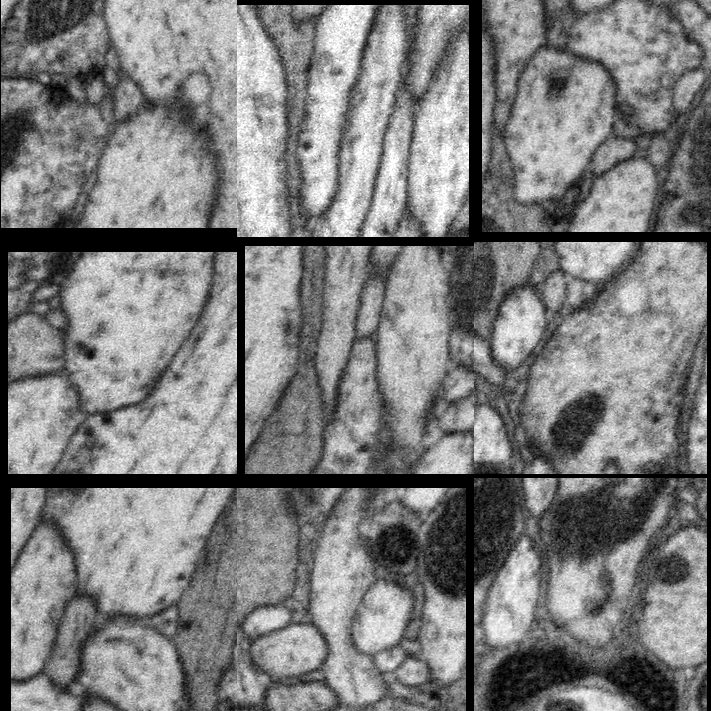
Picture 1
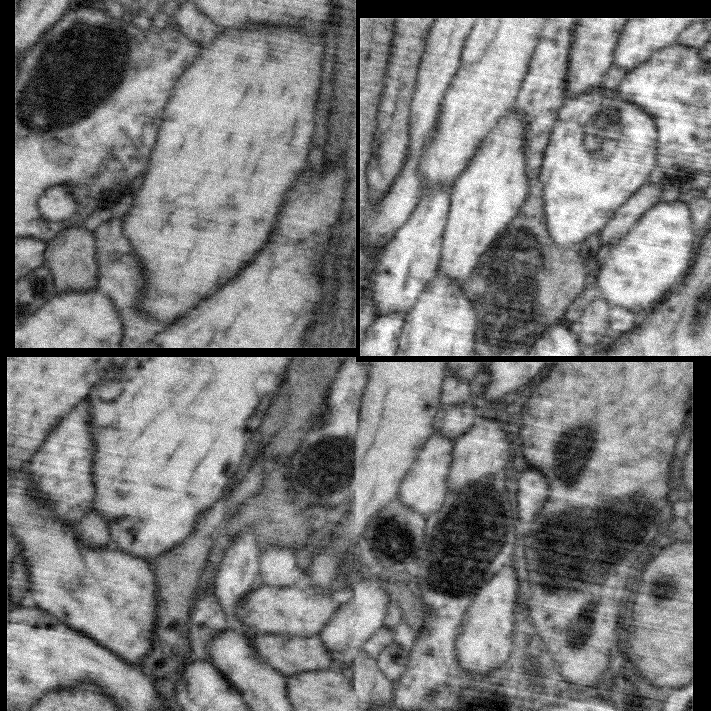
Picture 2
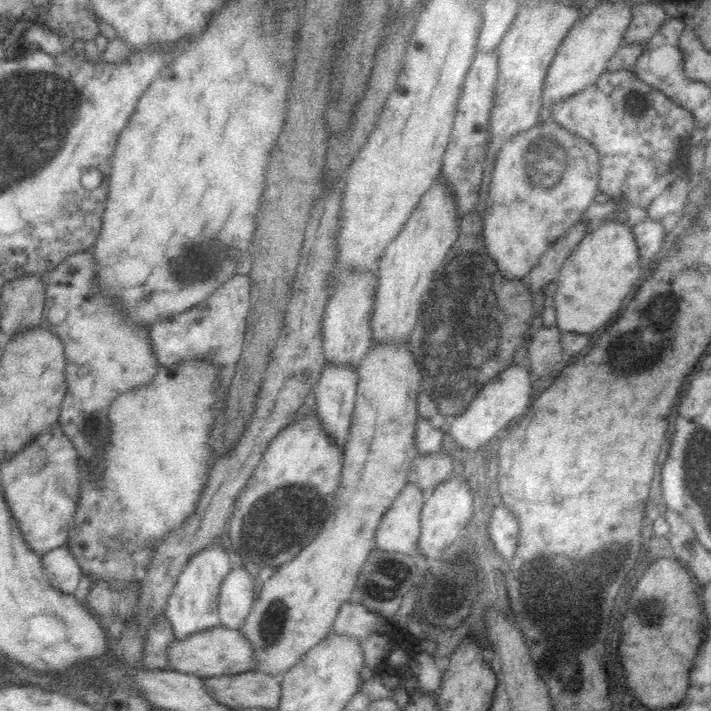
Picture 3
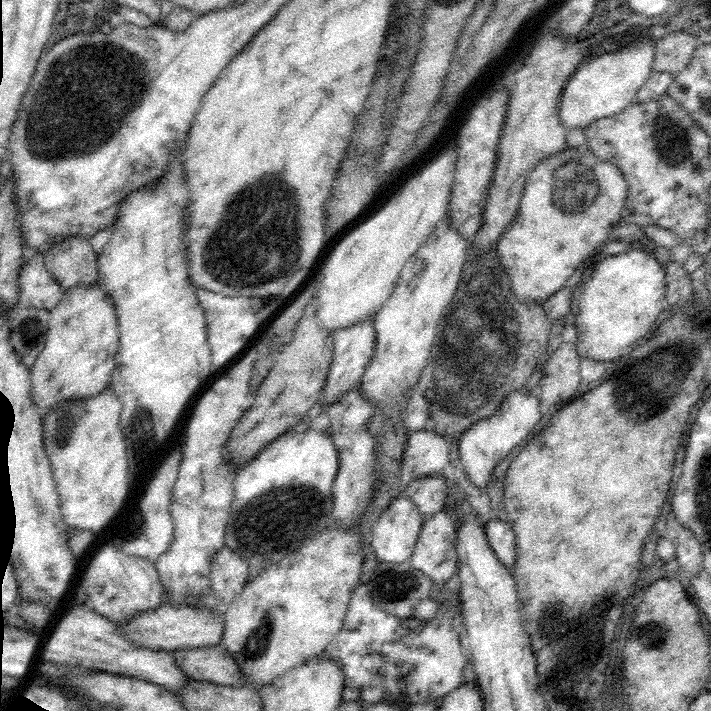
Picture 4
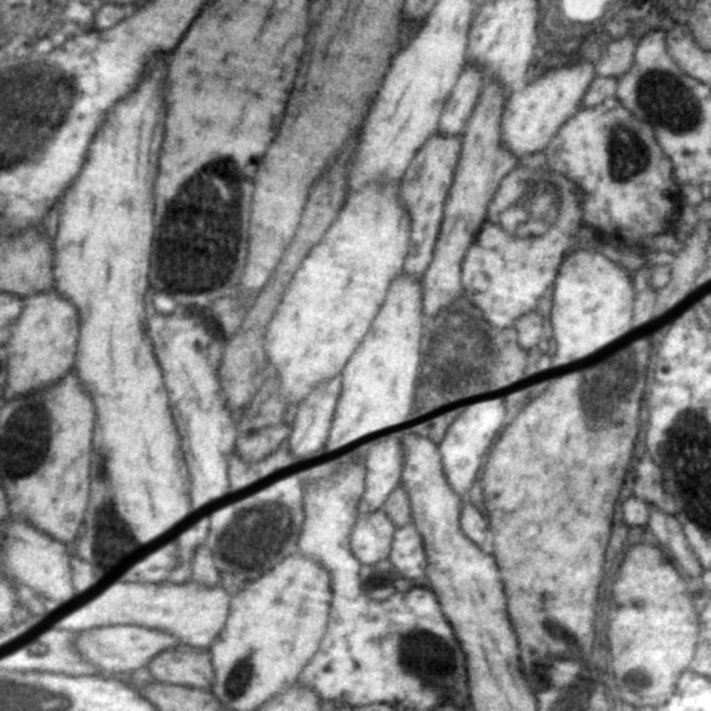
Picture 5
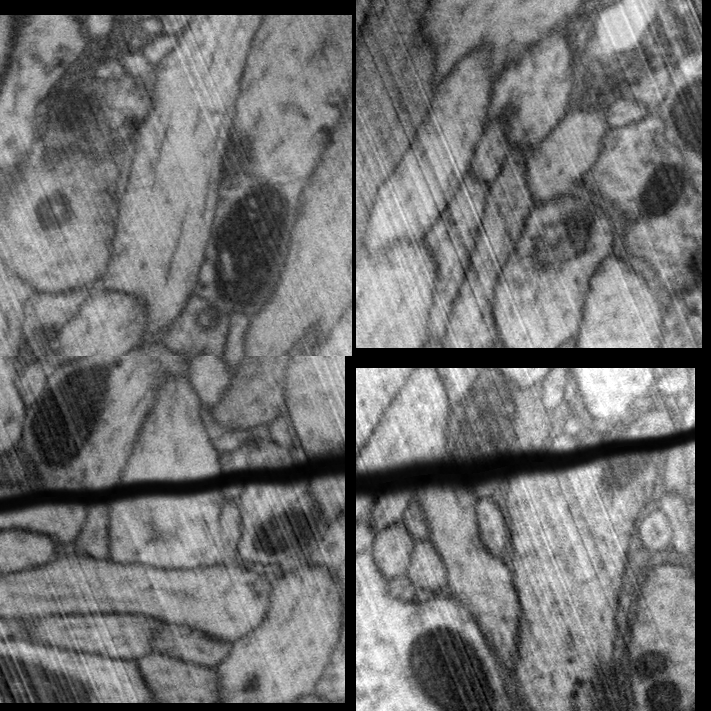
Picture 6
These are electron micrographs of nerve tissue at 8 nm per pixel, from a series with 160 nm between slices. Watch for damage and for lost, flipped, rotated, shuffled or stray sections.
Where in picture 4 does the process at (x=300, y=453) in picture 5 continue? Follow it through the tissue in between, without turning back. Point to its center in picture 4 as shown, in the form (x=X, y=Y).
(x=352, y=354)

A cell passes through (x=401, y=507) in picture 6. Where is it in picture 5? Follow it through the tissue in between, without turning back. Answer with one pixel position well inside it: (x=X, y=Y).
(x=384, y=464)

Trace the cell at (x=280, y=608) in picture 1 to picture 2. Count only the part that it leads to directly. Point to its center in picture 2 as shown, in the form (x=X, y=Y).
(x=278, y=566)

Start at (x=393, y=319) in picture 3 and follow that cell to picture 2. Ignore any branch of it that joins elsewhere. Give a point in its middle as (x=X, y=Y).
(x=494, y=186)

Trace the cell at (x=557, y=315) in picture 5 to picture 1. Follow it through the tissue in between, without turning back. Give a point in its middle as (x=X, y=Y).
(x=610, y=227)

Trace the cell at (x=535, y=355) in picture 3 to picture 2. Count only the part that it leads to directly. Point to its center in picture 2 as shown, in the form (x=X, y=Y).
(x=594, y=322)

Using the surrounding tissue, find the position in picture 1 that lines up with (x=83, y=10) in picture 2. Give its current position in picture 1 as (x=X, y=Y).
(x=9, y=59)

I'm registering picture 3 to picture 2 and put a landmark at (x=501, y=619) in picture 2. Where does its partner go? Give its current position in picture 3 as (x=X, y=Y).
(x=495, y=648)

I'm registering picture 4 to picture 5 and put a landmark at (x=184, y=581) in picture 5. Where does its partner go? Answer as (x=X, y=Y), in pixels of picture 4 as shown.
(x=190, y=571)

